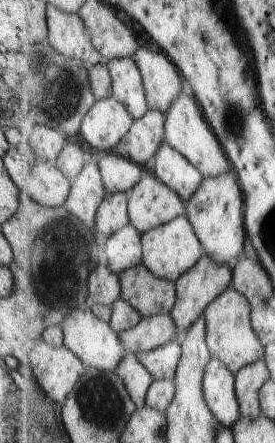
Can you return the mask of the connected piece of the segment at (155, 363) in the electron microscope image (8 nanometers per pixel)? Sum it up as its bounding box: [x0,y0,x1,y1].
[138,339,185,380]

